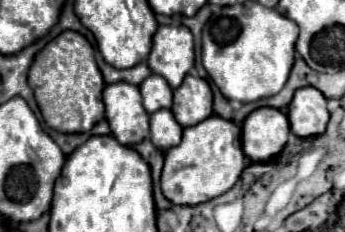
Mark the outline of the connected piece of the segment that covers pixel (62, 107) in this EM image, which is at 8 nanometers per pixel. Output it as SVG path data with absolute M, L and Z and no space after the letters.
M74 30L62 32L36 54L28 74L28 84L34 90L44 122L58 132L88 132L104 118L104 78L96 66L94 48L82 34Z

